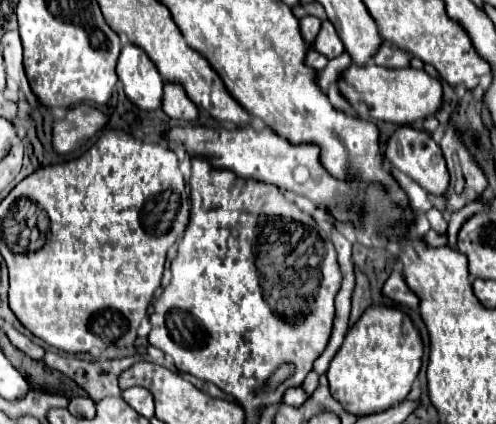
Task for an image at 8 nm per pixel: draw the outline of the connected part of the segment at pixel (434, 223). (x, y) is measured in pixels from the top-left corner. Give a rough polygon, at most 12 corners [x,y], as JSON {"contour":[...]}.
{"contour":[[439,209],[425,211],[437,233],[447,231],[447,221]]}

